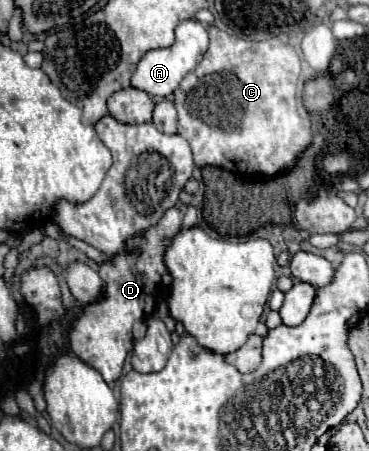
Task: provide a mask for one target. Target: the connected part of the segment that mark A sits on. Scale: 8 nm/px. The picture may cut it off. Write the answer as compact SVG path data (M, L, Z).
M196 19L182 21L176 27L176 41L174 41L172 47L148 51L140 59L140 63L138 63L138 67L136 67L134 75L132 75L132 87L142 89L152 97L154 95L168 97L180 85L180 81L202 61L206 49L208 49L208 31L206 31L206 27Z

